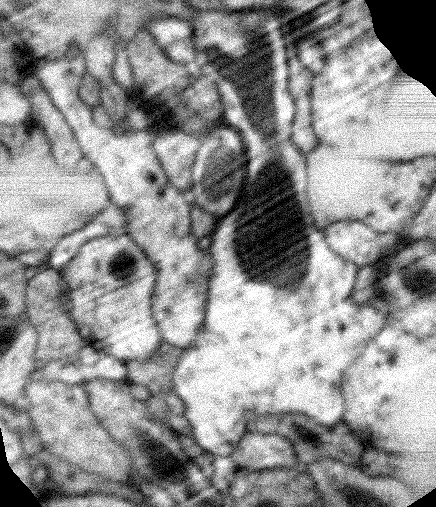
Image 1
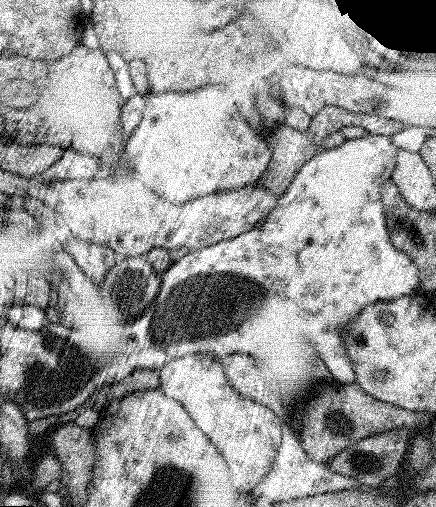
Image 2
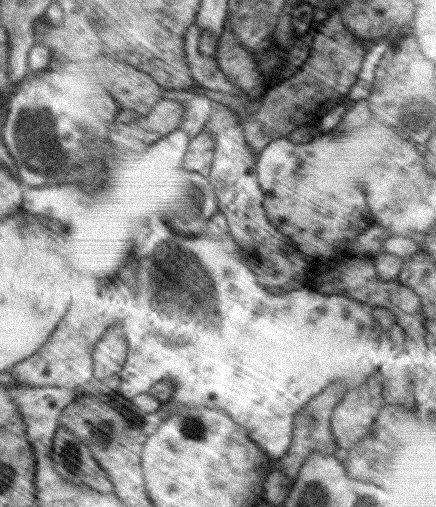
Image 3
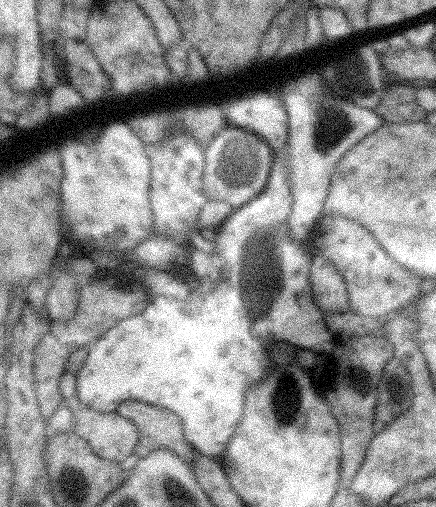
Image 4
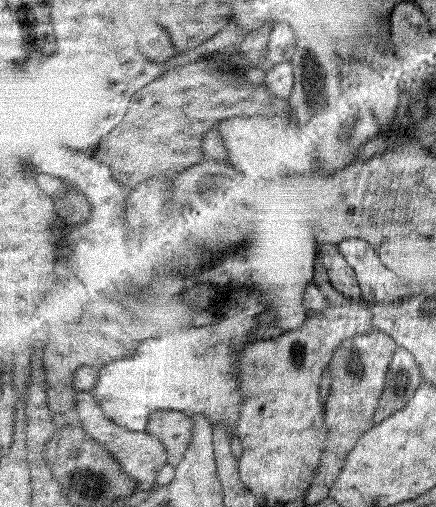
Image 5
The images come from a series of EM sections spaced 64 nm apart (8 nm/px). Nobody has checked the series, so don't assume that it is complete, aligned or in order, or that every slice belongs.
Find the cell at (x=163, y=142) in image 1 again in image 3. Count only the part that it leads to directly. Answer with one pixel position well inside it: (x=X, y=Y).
(x=199, y=156)

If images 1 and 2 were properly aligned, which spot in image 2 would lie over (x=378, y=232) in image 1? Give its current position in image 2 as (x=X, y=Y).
(x=267, y=410)

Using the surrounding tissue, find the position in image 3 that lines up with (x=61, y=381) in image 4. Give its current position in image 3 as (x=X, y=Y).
(x=404, y=339)

